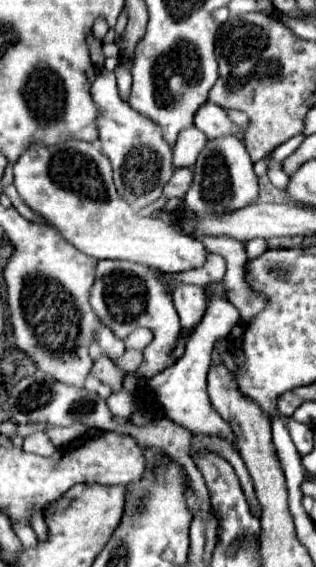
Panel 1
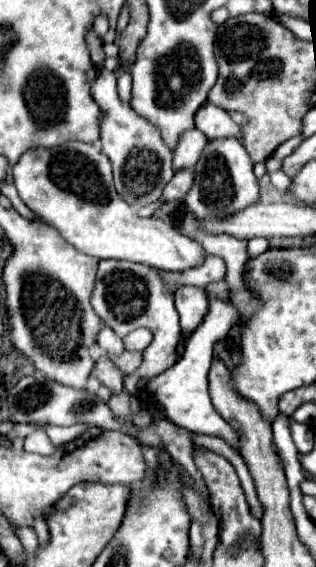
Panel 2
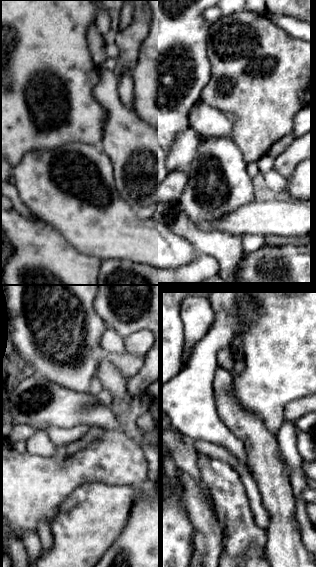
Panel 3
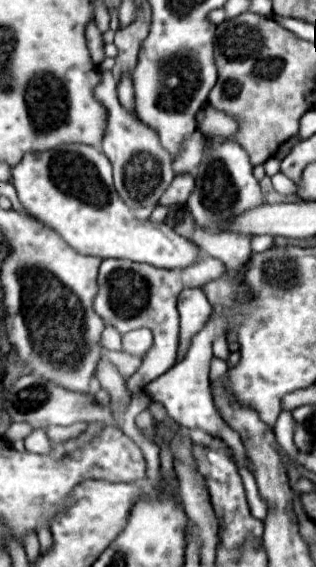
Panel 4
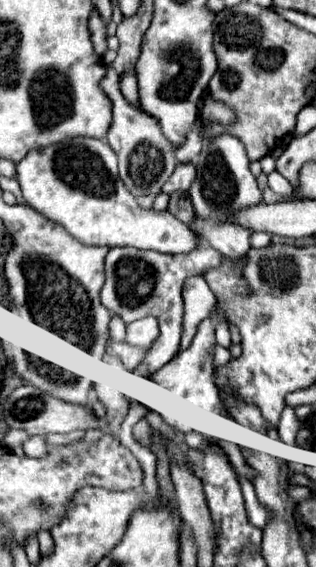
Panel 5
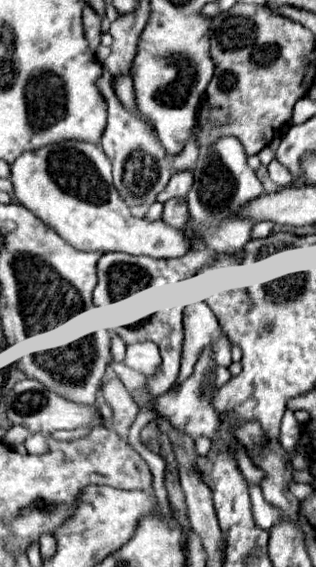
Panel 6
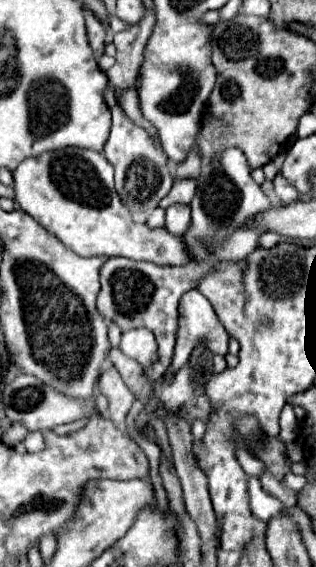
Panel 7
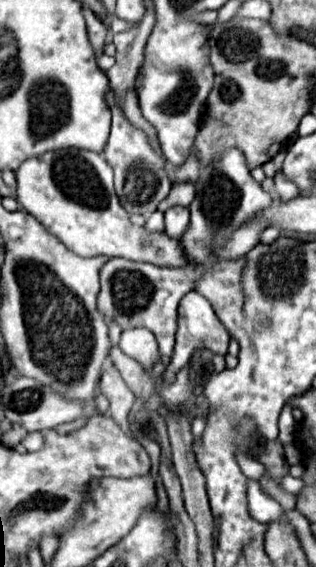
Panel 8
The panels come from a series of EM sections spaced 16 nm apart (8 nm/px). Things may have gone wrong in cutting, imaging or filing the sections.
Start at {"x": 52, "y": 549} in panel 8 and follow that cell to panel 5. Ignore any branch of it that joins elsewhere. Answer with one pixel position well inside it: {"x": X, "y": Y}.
{"x": 46, "y": 543}

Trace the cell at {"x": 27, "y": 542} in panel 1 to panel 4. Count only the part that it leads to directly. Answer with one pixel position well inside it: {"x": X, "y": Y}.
{"x": 33, "y": 550}

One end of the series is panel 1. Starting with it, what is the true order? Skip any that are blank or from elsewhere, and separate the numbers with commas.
1, 2, 3, 4, 5, 6, 7, 8

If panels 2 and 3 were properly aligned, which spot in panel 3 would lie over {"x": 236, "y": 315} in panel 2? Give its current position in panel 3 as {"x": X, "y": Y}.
{"x": 240, "y": 324}

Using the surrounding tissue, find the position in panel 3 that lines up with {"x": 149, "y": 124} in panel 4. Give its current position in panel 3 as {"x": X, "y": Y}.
{"x": 150, "y": 124}

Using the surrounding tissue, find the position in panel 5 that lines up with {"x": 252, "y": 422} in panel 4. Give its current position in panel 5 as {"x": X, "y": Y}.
{"x": 255, "y": 417}

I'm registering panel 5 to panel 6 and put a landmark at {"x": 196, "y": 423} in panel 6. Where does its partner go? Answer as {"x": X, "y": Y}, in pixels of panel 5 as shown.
{"x": 195, "y": 396}

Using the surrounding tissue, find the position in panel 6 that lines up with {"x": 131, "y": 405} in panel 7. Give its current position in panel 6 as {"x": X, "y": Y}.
{"x": 136, "y": 418}

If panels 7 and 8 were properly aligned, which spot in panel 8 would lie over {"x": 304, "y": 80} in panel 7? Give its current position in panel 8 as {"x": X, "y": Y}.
{"x": 306, "y": 83}

